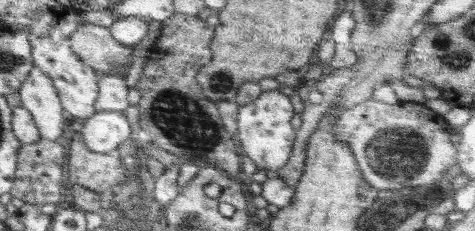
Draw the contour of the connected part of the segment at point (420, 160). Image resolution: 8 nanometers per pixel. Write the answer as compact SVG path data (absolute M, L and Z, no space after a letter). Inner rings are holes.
M370 99L343 112L336 131L339 140L354 151L367 183L380 190L398 191L438 183L439 177L456 163L458 149L451 143L449 125L425 104L388 105Z

